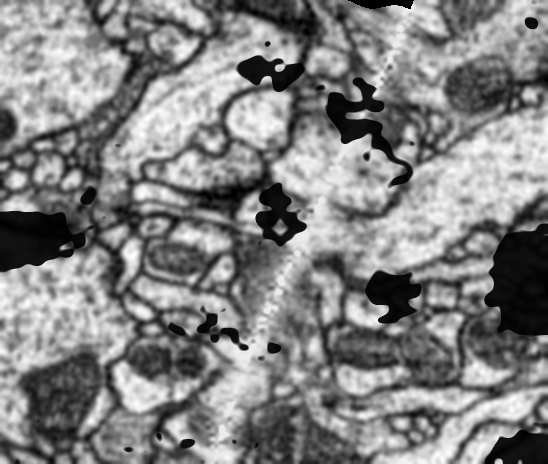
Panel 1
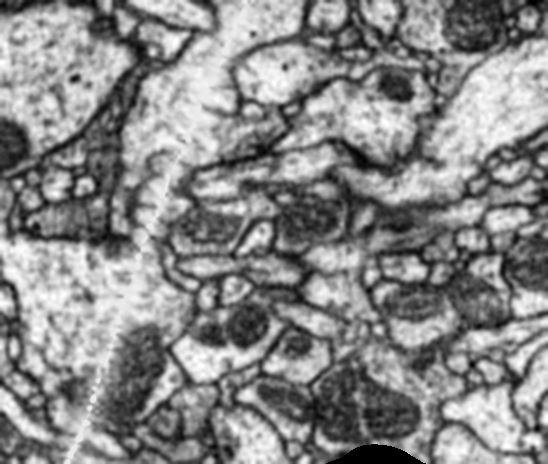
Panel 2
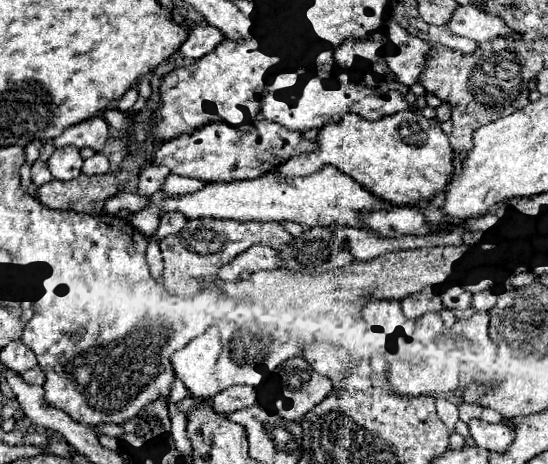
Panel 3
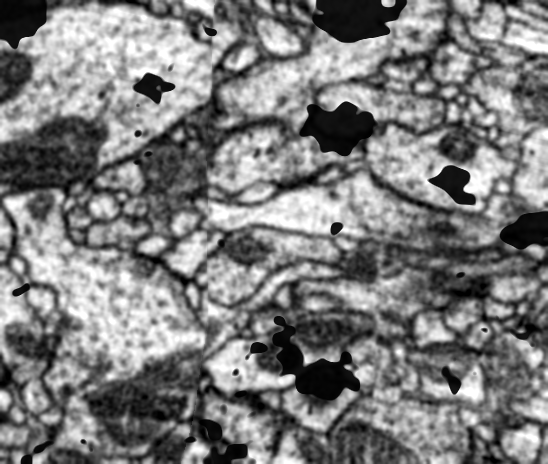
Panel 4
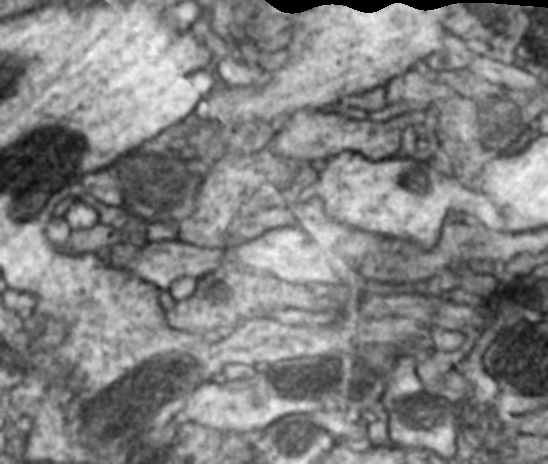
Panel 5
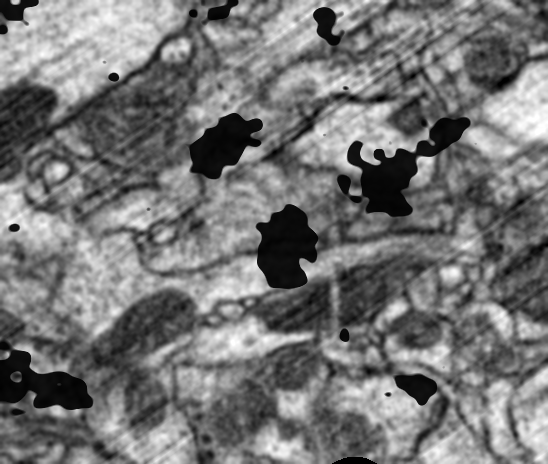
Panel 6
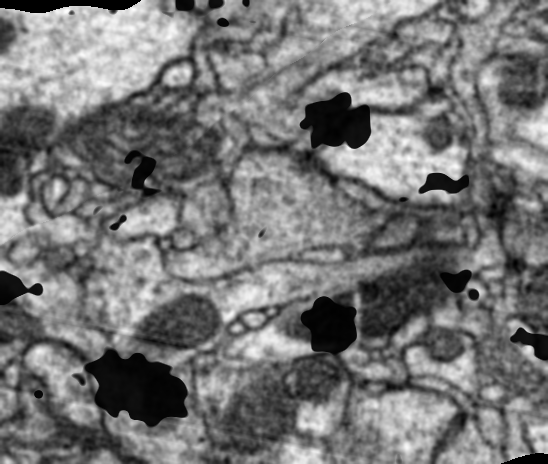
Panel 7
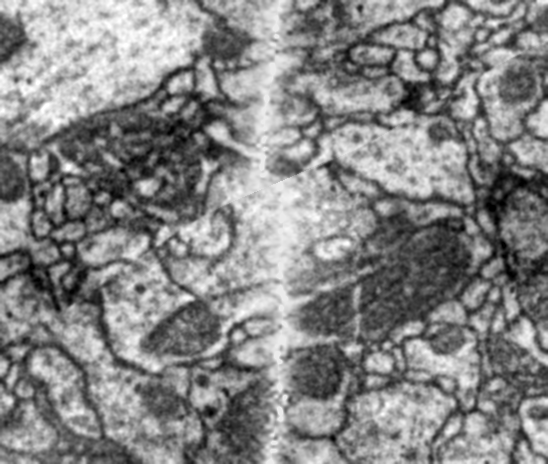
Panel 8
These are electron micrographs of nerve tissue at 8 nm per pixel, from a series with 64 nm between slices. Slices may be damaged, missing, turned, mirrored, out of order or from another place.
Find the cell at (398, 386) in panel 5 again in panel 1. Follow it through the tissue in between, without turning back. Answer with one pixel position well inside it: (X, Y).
(363, 310)

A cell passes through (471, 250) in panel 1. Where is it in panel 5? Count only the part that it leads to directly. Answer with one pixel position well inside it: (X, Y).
(525, 264)

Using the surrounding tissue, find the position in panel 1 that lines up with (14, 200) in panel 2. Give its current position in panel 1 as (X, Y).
(0, 179)

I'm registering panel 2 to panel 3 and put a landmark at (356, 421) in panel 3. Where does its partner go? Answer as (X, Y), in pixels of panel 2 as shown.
(369, 381)

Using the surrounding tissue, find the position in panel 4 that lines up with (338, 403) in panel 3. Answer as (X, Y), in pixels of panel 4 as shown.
(362, 411)

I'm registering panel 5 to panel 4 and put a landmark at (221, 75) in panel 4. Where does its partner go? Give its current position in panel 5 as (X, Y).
(196, 118)

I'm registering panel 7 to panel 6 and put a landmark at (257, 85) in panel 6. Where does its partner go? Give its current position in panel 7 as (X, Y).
(285, 94)

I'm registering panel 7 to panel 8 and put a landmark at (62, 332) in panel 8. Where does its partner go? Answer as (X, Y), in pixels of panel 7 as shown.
(64, 324)

